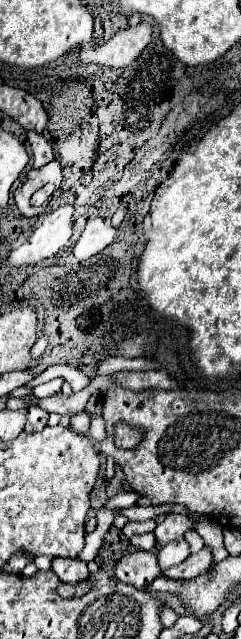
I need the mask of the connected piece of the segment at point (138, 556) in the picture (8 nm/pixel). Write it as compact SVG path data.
M155 552L127 554L115 566L115 578L137 590L145 590L157 576L159 568L155 566Z

